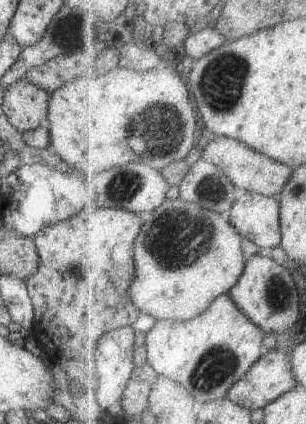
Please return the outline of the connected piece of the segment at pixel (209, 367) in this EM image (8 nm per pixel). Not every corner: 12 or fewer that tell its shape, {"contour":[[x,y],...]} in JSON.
{"contour":[[223,295],[193,320],[159,320],[150,364],[201,403],[226,399],[265,332]]}

